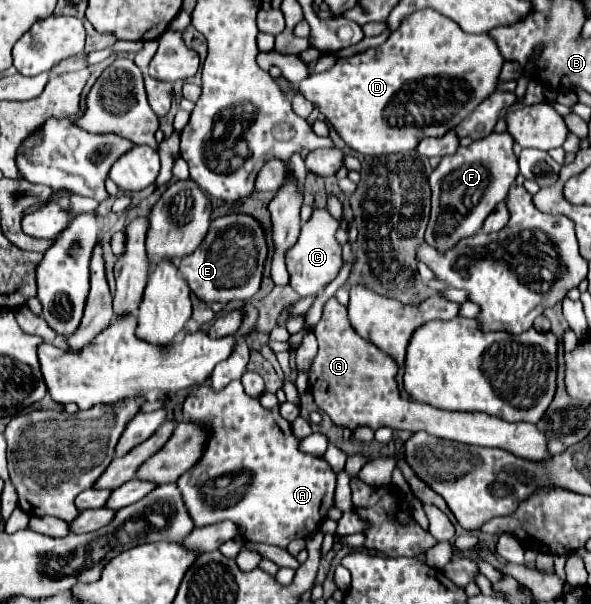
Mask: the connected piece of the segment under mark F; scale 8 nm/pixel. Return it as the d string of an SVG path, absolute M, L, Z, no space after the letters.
M489 133L473 141L469 147L459 147L453 155L445 155L429 175L431 185L431 219L425 231L425 241L435 249L449 249L455 241L473 235L483 225L487 213L507 197L509 187L519 173L517 157L513 153L513 137L503 133Z

